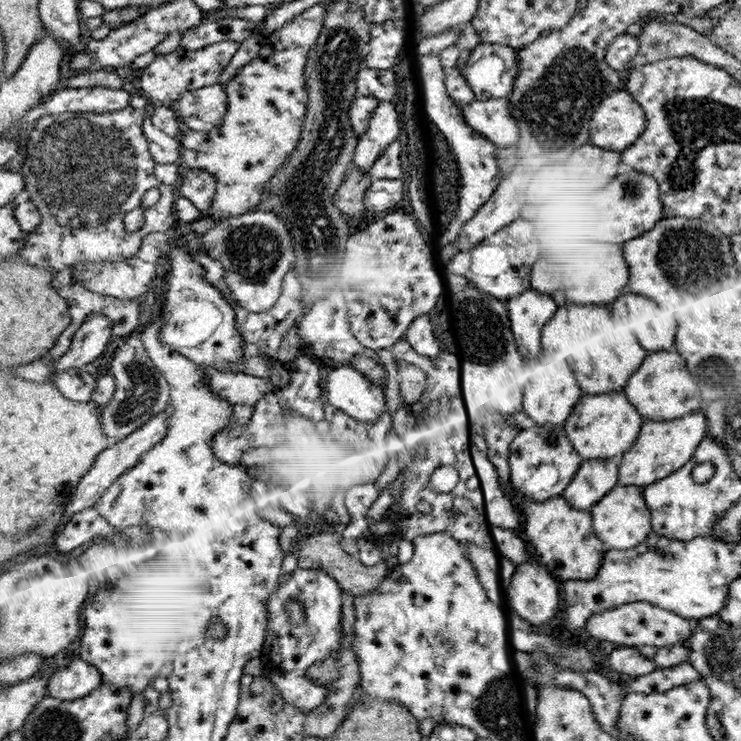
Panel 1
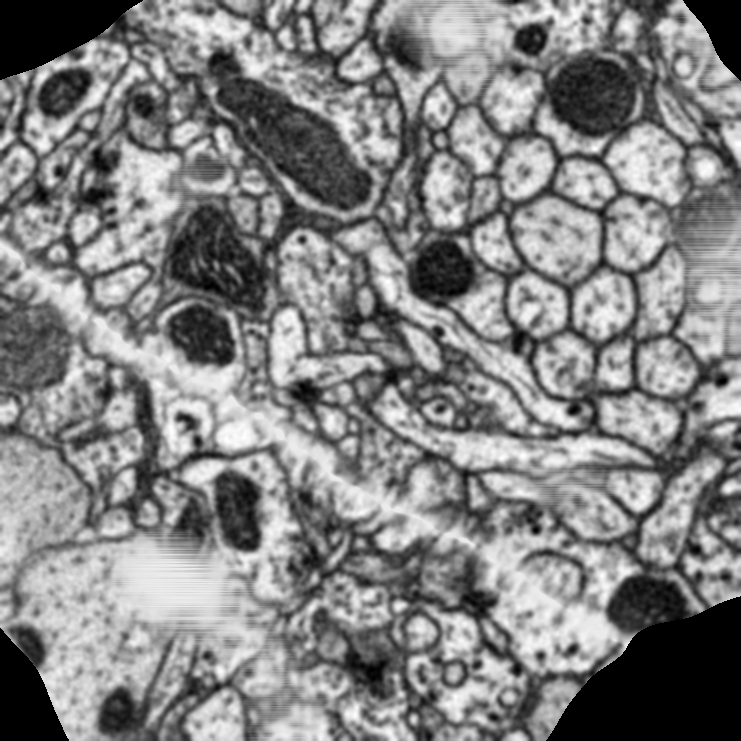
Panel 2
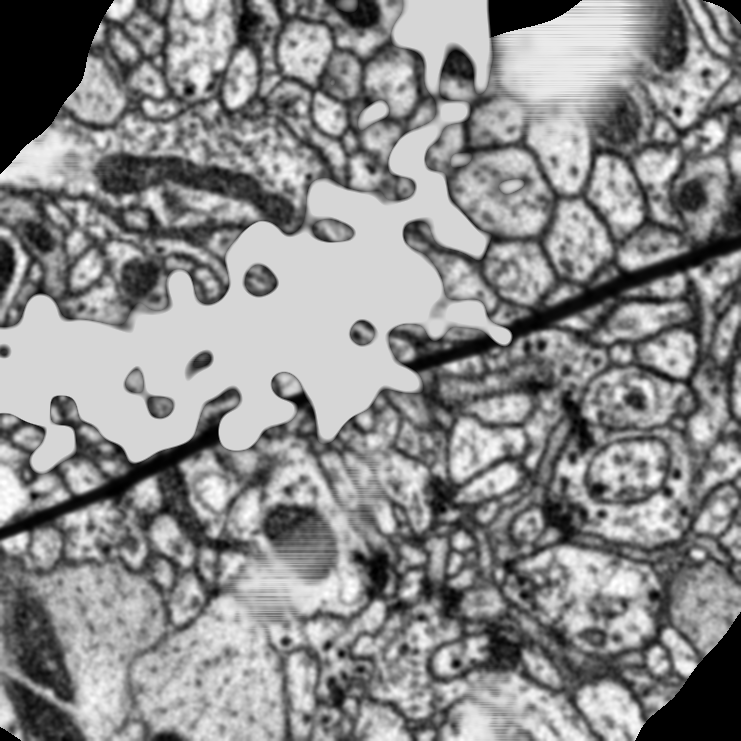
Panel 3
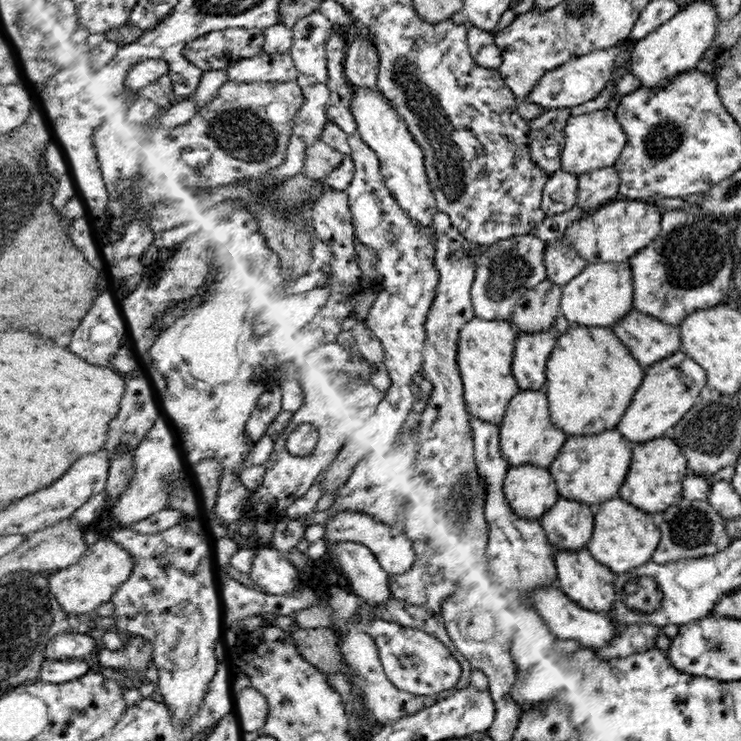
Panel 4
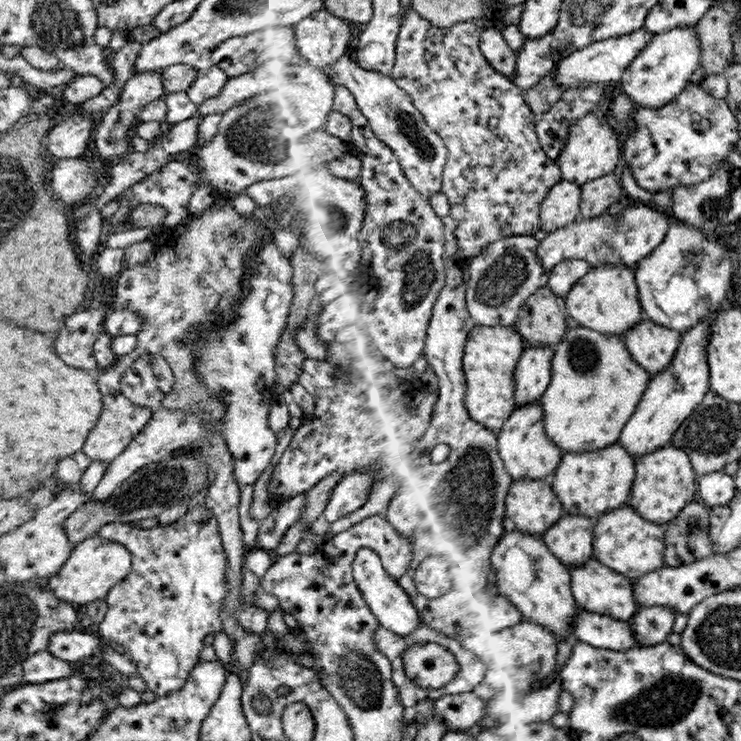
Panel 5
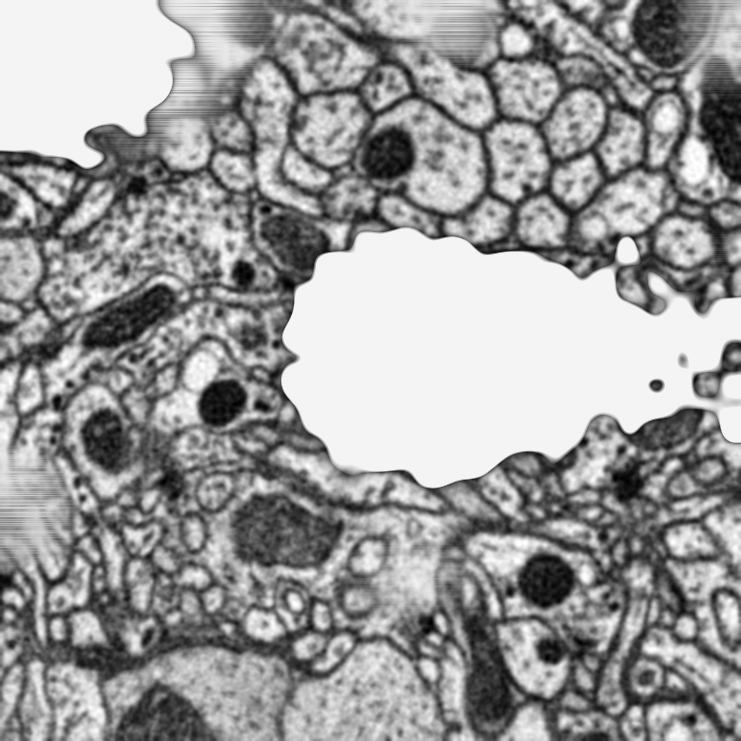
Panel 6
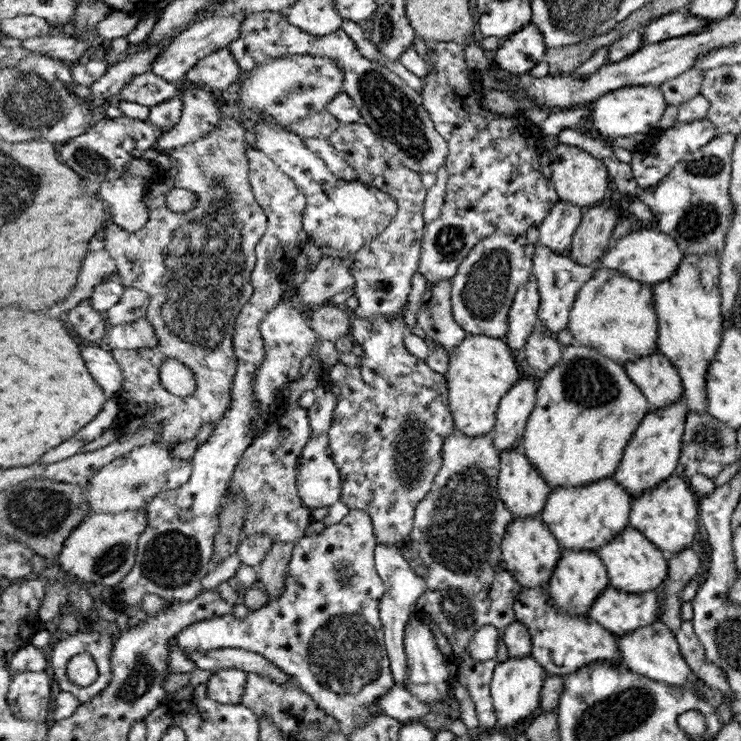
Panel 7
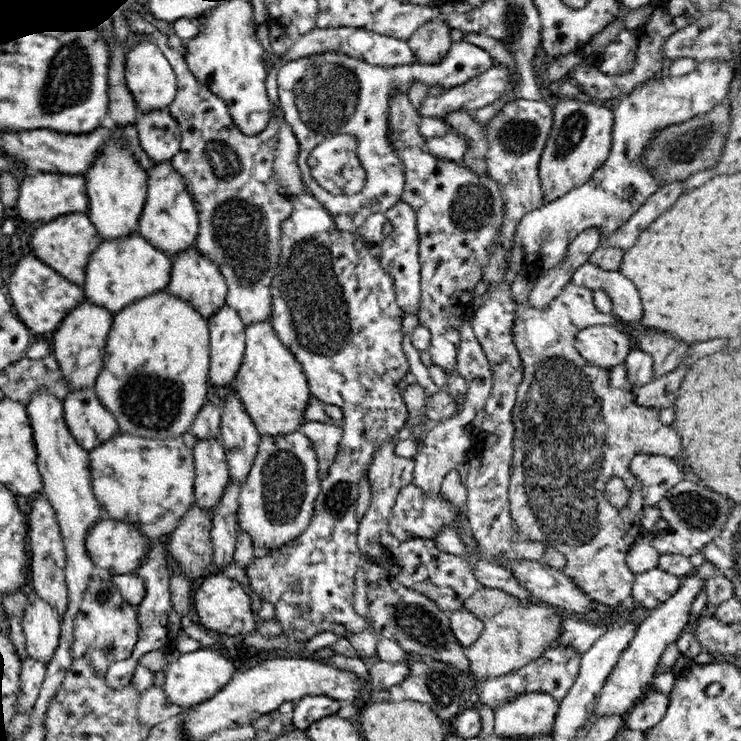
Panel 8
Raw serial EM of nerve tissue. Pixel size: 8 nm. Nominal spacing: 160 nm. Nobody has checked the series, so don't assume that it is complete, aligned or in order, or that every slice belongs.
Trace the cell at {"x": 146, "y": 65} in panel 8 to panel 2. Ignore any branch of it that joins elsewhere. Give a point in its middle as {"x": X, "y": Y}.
{"x": 640, "y": 488}

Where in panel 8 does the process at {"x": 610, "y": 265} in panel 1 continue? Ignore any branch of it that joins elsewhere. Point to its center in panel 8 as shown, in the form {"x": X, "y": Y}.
{"x": 148, "y": 483}

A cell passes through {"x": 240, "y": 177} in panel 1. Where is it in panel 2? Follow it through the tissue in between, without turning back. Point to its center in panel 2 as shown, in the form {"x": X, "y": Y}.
{"x": 139, "y": 190}

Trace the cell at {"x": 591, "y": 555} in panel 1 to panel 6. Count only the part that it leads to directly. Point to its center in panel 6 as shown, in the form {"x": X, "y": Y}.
{"x": 624, "y": 144}

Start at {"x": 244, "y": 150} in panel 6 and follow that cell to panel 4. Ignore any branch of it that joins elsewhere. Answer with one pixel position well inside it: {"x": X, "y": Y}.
{"x": 595, "y": 189}

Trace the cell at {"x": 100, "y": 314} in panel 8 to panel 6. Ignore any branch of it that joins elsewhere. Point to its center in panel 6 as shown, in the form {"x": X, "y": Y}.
{"x": 467, "y": 92}

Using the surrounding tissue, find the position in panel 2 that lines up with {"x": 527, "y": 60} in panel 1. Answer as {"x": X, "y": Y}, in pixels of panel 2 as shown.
{"x": 353, "y": 6}

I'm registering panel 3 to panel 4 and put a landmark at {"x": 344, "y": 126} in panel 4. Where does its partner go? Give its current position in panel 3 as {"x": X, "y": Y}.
{"x": 163, "y": 258}

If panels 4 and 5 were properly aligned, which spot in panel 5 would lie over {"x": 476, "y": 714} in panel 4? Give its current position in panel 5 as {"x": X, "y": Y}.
{"x": 480, "y": 712}

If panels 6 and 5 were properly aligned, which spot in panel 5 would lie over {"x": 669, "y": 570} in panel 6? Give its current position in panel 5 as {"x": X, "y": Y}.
{"x": 197, "y": 689}

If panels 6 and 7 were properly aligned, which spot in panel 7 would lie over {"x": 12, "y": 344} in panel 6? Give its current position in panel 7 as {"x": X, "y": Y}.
{"x": 369, "y": 11}

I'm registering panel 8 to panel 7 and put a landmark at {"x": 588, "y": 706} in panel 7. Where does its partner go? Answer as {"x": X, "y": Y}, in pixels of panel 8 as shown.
{"x": 74, "y": 102}

